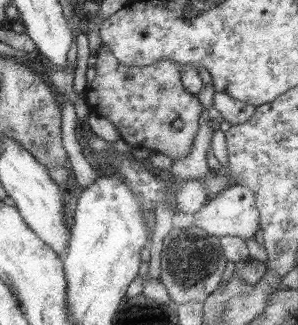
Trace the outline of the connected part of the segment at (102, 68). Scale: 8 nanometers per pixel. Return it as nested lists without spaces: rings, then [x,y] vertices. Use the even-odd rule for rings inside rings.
[[[104,44],[95,57],[96,74],[85,90],[85,103],[90,113],[100,115],[113,124],[120,138],[132,145],[132,148],[144,148],[150,154],[159,152],[174,160],[190,155],[193,151],[192,141],[197,138],[201,127],[198,119],[204,108],[197,95],[186,91],[181,80],[182,65],[163,59],[146,67],[128,67]],[[128,75],[132,75],[130,80]],[[175,119],[184,122],[182,128],[172,128]]]

